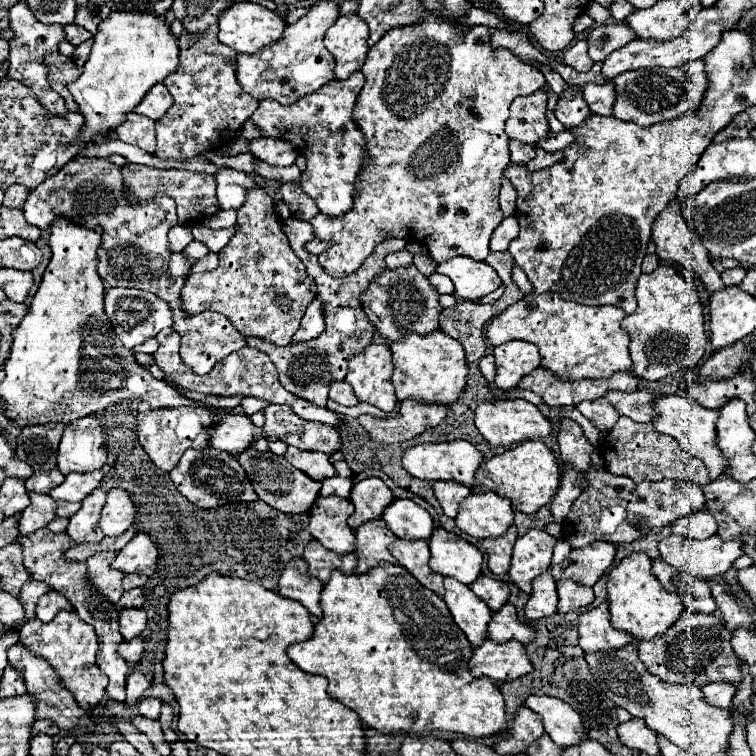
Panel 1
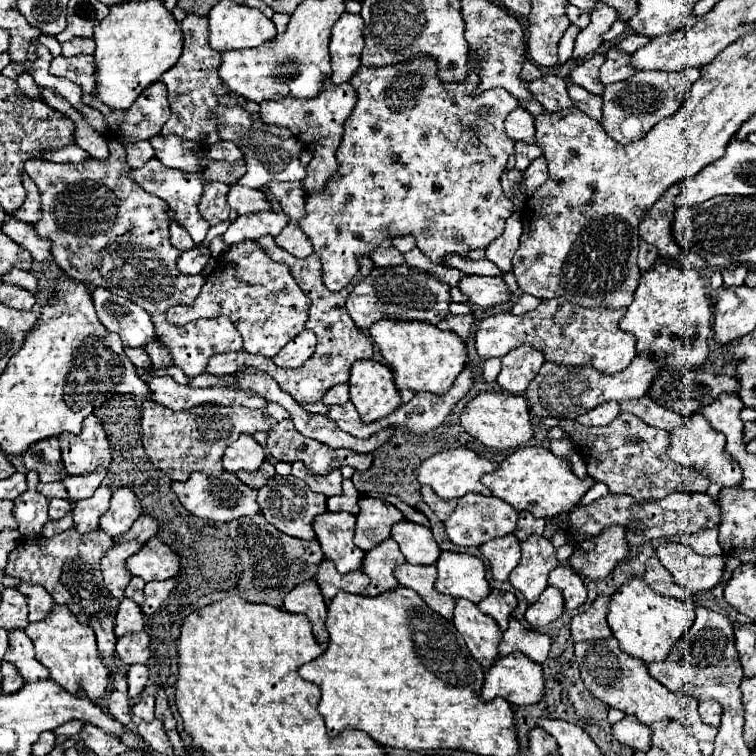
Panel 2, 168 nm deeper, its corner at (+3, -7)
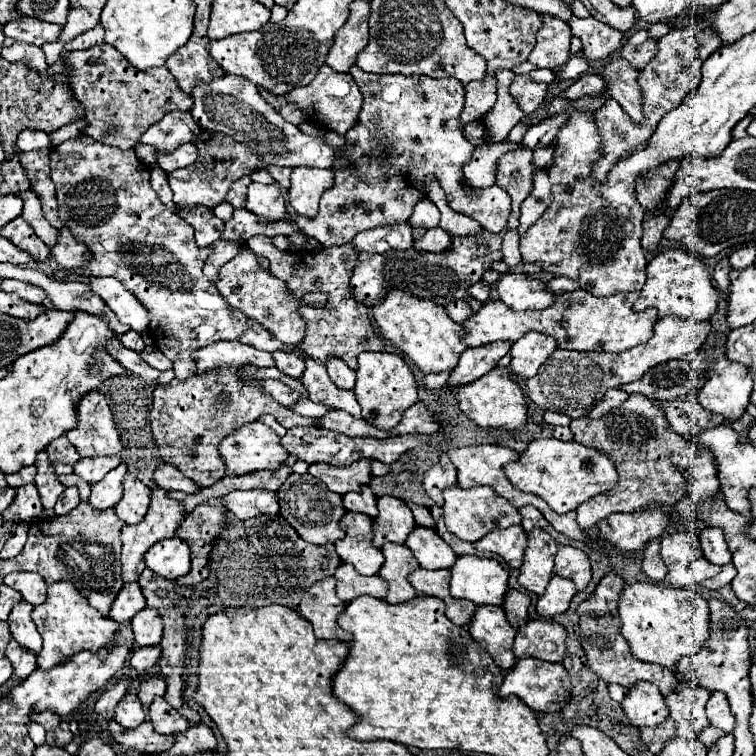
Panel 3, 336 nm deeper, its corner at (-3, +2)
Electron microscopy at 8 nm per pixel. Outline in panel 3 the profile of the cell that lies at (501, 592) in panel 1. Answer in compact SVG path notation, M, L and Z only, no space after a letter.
M512 588L506 592L506 598L504 598L502 608L506 612L508 622L514 628L520 628L528 620L528 606L530 606L528 594L518 592L518 590L512 590Z

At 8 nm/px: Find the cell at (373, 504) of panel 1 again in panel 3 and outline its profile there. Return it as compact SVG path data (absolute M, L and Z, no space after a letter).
M390 496L376 498L376 506L378 506L378 516L374 518L372 524L372 534L374 534L372 544L376 548L382 548L386 542L404 544L406 536L416 526L410 508L402 500Z

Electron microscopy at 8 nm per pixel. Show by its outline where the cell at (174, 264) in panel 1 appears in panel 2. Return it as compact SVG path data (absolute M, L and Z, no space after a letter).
M200 243L196 245L194 249L190 251L184 251L178 259L178 267L184 275L194 275L194 273L200 273L206 265L206 261L210 259L210 247Z

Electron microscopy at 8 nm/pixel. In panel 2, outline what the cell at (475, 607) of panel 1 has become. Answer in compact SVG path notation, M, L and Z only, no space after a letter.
M456 599L454 625L462 633L472 657L484 667L490 669L498 655L498 645L502 641L502 629L498 623L482 613L478 605L468 603L466 599Z

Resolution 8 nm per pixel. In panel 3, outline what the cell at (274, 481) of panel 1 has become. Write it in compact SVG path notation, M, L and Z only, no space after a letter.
M290 474L286 482L278 488L278 504L280 504L280 516L292 524L292 528L312 544L328 544L338 538L344 538L344 530L338 528L338 520L346 512L342 504L342 496L326 490L318 478L312 474Z

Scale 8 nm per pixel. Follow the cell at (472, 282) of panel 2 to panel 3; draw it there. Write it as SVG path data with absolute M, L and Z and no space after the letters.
M518 272L500 274L496 292L500 300L512 310L542 310L548 308L556 296L548 292L546 286L536 278Z

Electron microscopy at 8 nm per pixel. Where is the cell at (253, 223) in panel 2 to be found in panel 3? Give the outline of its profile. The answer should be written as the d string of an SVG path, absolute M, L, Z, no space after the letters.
M358 66L350 68L350 76L358 84L364 104L358 116L358 124L346 132L344 148L338 148L338 158L348 160L344 168L332 168L336 174L336 184L322 194L320 210L314 218L300 218L300 214L288 214L284 220L294 222L304 234L316 238L322 246L344 246L358 232L368 228L378 228L386 224L406 222L414 206L426 198L426 178L436 178L446 192L446 202L454 212L466 214L478 220L486 230L498 234L506 230L510 216L510 196L492 184L488 188L472 188L464 180L462 166L472 160L476 146L466 140L464 128L460 124L460 114L464 110L464 88L458 80L434 80L430 76L404 76L404 74L370 74Z

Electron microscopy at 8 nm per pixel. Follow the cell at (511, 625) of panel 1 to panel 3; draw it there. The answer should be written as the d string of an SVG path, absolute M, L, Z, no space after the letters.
M528 620L518 628L514 638L516 658L534 656L546 662L562 662L566 646L566 630L556 622L546 620Z

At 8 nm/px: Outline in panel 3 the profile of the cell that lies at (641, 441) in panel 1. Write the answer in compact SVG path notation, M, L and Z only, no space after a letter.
M630 394L626 402L598 420L588 416L572 420L570 430L576 442L606 454L618 470L618 484L614 490L598 494L576 508L576 522L582 530L590 530L596 522L614 512L638 512L648 506L670 508L686 496L686 474L696 448L678 432L670 430L662 410L650 398Z

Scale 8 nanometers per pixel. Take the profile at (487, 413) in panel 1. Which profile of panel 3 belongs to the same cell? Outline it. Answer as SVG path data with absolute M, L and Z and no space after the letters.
M494 368L490 370L486 376L478 378L472 384L466 386L458 386L456 390L452 390L454 396L460 402L460 410L478 426L482 428L502 428L502 430L516 430L522 424L526 424L526 412L528 412L528 404L526 404L526 396L522 392L522 388L510 378L506 368Z

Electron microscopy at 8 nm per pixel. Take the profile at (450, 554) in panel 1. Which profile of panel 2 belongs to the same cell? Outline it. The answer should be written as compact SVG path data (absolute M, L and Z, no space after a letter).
M444 551L436 563L436 591L454 599L480 603L492 589L486 581L486 565L482 559L466 553Z

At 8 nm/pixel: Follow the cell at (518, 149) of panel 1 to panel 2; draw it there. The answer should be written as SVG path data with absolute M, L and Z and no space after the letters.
M516 143L516 169L524 169L528 167L528 163L532 163L532 159L540 157L542 149L536 143Z

